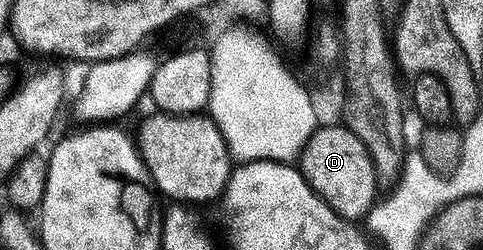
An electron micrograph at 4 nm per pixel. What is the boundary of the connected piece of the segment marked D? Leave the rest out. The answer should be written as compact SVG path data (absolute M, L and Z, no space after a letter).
M347 126L340 128L321 127L305 146L298 160L306 182L330 205L343 220L360 222L371 214L378 204L378 185L374 162L363 142Z

